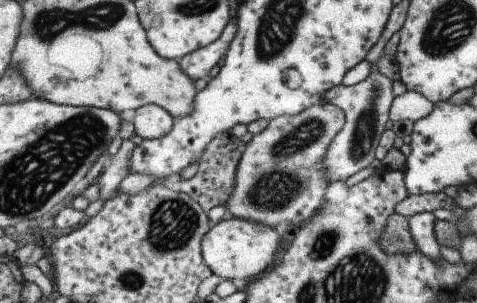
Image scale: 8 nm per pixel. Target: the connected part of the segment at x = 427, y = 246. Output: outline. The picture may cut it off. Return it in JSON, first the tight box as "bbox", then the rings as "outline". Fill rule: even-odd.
{"bbox":[408,212,440,263],"outline":[[[432,212],[417,213],[411,215],[408,220],[408,231],[410,237],[414,239],[416,249],[422,252],[428,259],[434,263],[440,261],[440,251],[434,235],[434,221],[436,221]]]}

